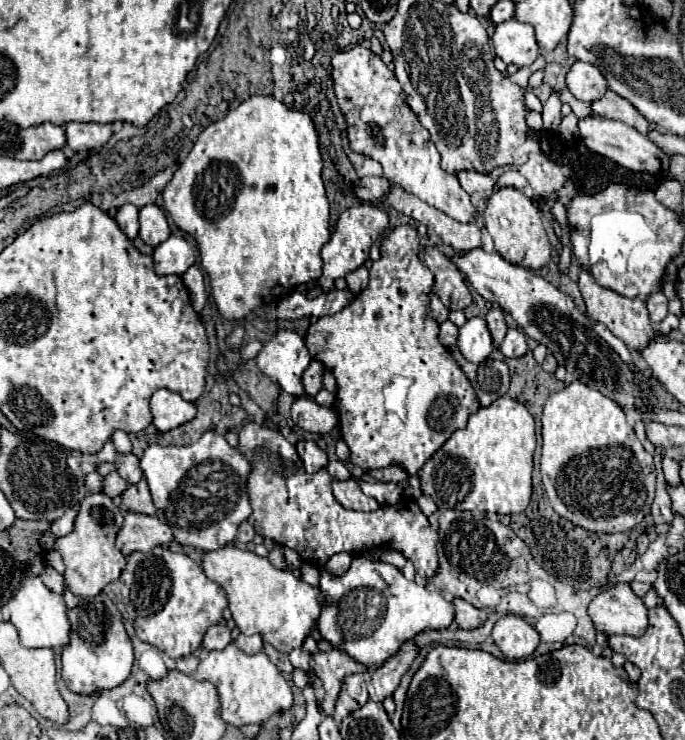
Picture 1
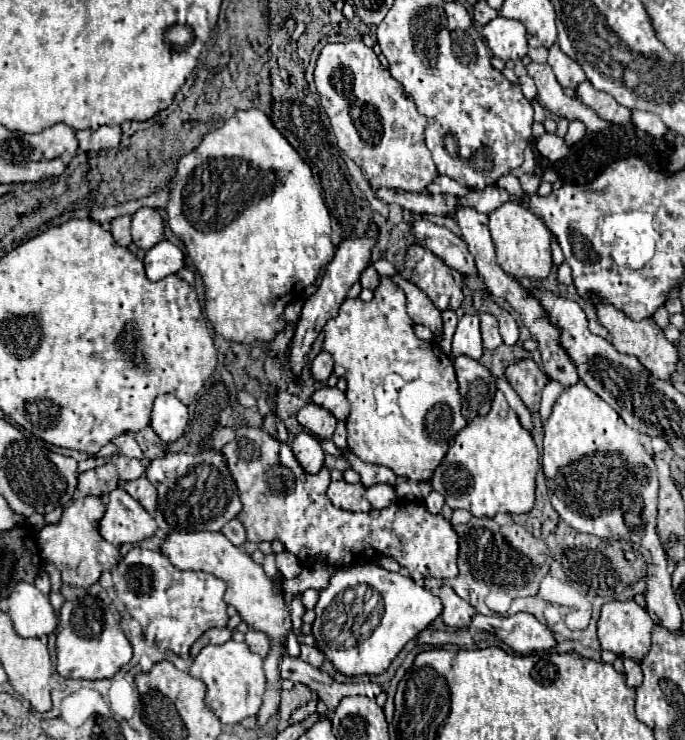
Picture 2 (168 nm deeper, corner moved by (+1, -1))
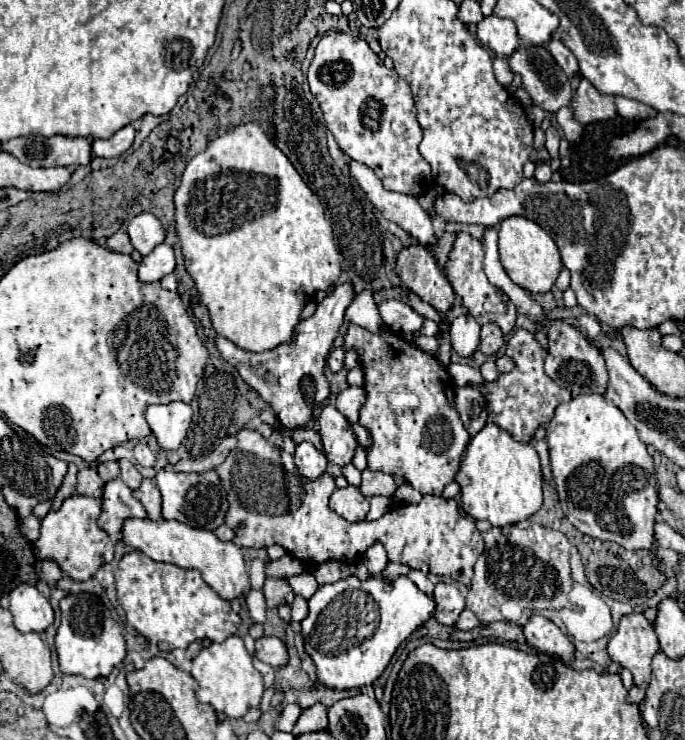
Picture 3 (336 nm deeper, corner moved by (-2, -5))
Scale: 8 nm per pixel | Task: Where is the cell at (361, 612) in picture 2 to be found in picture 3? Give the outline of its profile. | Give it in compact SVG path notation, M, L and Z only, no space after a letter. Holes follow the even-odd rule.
M347 577L337 583L319 587L319 591L309 599L309 615L303 619L305 651L311 655L317 667L317 679L333 689L353 689L371 685L389 665L397 647L407 641L417 629L421 629L435 613L435 599L417 589L409 577L397 577L395 581L369 577L361 581L359 577Z

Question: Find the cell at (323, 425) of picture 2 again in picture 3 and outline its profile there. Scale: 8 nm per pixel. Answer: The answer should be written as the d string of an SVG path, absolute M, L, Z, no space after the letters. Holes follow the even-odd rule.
M327 405L317 417L317 433L321 435L325 455L335 465L347 465L355 453L355 435L349 421L333 407Z

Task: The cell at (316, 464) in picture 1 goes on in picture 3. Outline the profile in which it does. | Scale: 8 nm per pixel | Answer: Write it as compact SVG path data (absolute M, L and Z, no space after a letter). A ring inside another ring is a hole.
M307 441L297 445L297 451L293 457L295 457L297 469L307 479L317 479L327 467L327 457L313 443L307 443Z

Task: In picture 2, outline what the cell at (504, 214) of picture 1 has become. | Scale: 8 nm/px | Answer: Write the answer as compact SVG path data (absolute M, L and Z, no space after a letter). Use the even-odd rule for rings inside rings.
M502 203L490 213L490 233L498 255L498 265L516 279L546 279L552 269L552 249L550 249L550 231L546 225L526 207L518 203Z

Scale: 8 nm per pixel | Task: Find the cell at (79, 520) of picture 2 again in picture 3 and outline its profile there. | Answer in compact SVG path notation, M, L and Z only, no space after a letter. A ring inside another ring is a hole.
M75 495L63 501L59 511L49 511L41 519L41 535L33 543L33 553L39 561L49 559L55 561L65 575L75 581L87 581L95 575L101 565L107 565L115 557L115 547L109 535L97 527L97 519L101 515L101 501L93 497Z

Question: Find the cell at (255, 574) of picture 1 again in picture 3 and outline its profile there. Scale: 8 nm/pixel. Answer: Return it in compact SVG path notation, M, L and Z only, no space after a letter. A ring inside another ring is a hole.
M127 519L123 523L123 541L139 551L143 551L153 561L173 563L183 569L201 571L205 583L215 589L225 601L241 599L251 591L251 579L247 573L247 563L243 559L241 547L231 541L221 541L213 531L185 527L177 521L149 521L149 519Z

